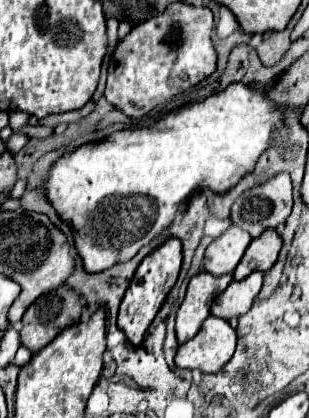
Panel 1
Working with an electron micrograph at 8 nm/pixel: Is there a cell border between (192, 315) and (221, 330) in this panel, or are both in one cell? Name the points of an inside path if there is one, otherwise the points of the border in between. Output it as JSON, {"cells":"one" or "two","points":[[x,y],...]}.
{"cells":"two","points":[[179,345],[191,340],[200,331],[204,320],[211,315]]}

